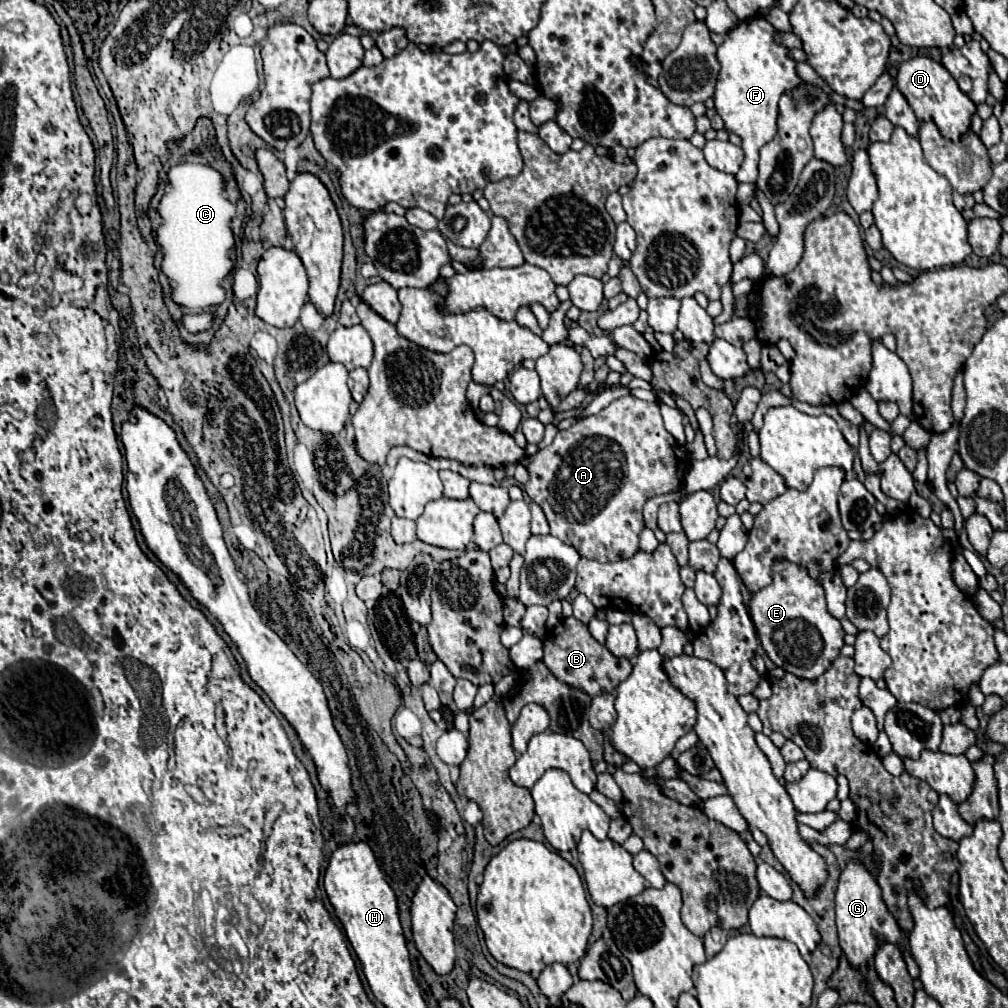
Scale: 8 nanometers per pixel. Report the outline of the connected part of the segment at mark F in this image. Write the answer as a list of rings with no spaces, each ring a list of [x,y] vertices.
[[[758,14],[738,22],[716,50],[716,58],[722,66],[714,92],[716,112],[724,120],[726,130],[732,130],[742,138],[740,148],[746,154],[736,174],[738,182],[756,182],[758,152],[776,136],[780,96],[792,94],[792,90],[802,84],[802,78],[796,72],[796,60],[790,58],[786,46],[780,46],[774,40],[776,32],[778,28],[774,28],[762,14]]]

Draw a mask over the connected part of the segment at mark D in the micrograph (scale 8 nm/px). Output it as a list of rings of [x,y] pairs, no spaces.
[[[916,56],[898,66],[896,86],[908,100],[910,108],[914,110],[918,120],[934,120],[934,124],[940,128],[940,132],[956,140],[970,128],[970,114],[976,110],[976,104],[958,88],[956,80],[950,76],[950,72],[936,60],[926,56]]]

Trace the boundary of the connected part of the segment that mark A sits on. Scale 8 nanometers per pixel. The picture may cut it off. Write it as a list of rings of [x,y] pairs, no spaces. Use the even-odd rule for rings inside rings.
[[[622,396],[602,408],[598,414],[558,432],[550,446],[530,456],[530,464],[526,466],[530,480],[522,488],[526,496],[544,510],[552,536],[560,538],[568,546],[574,546],[580,556],[598,562],[612,562],[630,558],[638,550],[638,534],[644,528],[644,502],[652,496],[668,494],[680,488],[686,468],[688,454],[664,428],[658,404],[634,396]]]

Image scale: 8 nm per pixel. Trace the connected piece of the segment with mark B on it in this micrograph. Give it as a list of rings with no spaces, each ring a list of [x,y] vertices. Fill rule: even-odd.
[[[574,616],[562,620],[556,628],[548,630],[542,662],[548,666],[548,670],[552,670],[552,674],[556,674],[556,678],[560,678],[560,682],[584,690],[592,698],[614,692],[618,684],[624,682],[624,678],[628,678],[628,674],[632,672],[632,664],[626,658],[612,656],[610,650],[604,644],[596,642],[590,636],[588,628],[580,624]]]

